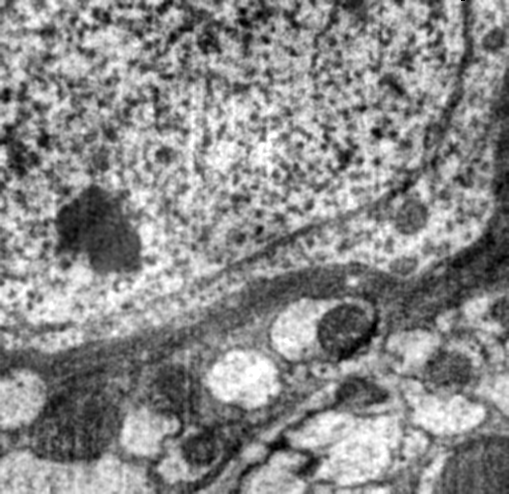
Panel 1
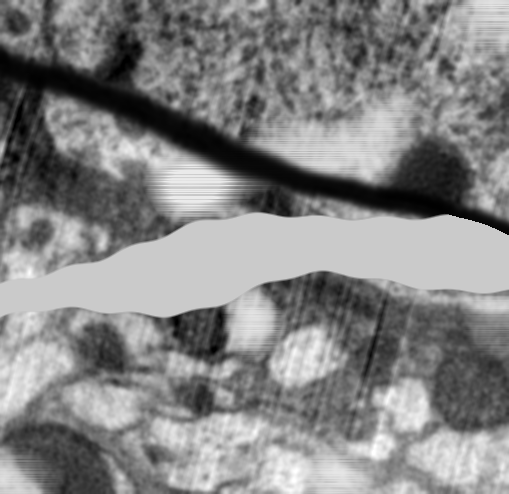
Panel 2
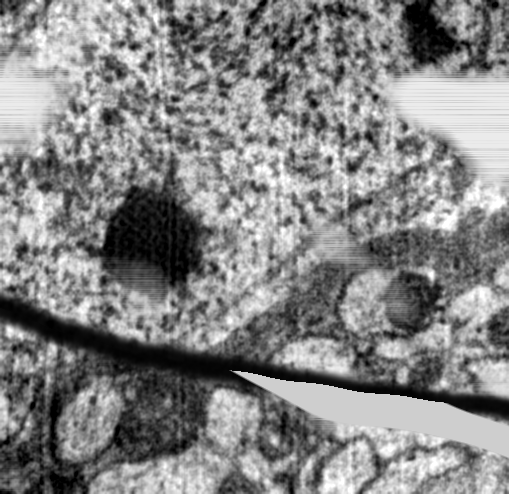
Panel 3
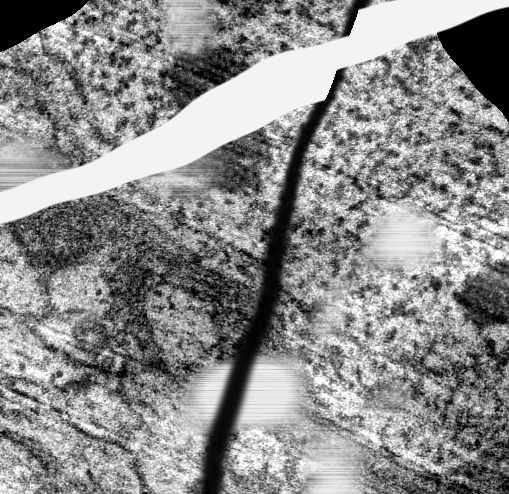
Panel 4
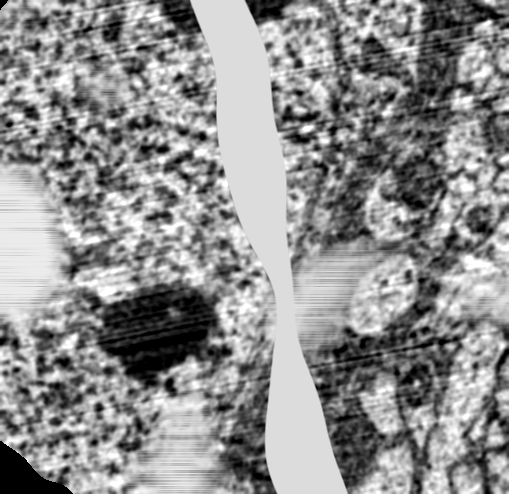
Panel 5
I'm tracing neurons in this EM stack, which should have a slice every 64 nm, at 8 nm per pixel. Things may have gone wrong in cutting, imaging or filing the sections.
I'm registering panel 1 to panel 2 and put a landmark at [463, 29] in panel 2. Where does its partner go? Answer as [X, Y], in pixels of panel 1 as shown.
[58, 67]

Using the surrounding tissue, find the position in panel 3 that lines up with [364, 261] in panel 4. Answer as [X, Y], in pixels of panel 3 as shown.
[348, 119]

